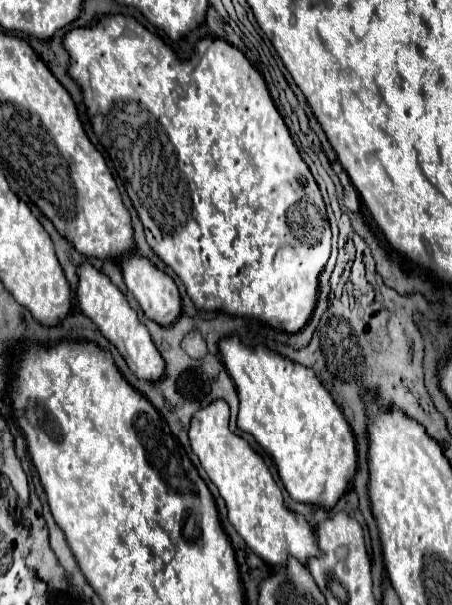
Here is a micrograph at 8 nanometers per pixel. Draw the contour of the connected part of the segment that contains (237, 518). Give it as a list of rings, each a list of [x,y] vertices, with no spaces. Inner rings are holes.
[[[218,399],[208,407],[194,413],[190,429],[190,445],[198,455],[208,477],[216,483],[222,499],[228,507],[228,519],[236,531],[244,537],[246,545],[270,565],[286,565],[288,557],[296,557],[300,563],[308,563],[310,557],[320,557],[320,547],[316,545],[316,533],[302,517],[298,521],[296,513],[284,505],[282,491],[272,479],[270,469],[264,459],[248,445],[248,441],[228,427],[228,403]]]

